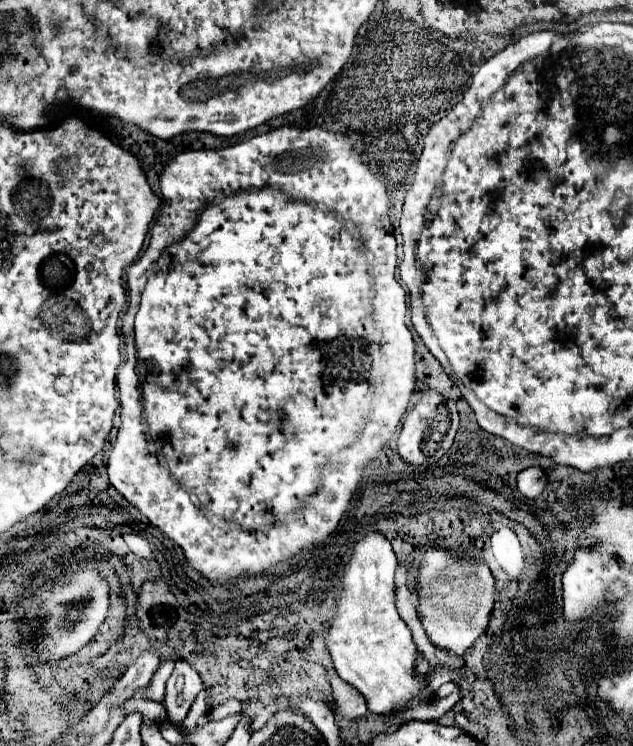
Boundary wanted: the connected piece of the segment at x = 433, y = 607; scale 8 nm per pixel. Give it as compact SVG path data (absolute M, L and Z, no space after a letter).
M430 545L418 565L418 619L438 649L464 657L474 641L486 633L496 603L496 581L482 559L452 553L448 547Z

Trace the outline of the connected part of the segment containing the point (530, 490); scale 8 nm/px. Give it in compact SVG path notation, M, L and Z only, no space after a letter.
M528 467L518 473L518 491L528 499L536 499L546 485L548 477L542 471L542 467Z

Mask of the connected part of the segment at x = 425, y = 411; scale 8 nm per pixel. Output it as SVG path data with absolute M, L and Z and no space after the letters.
M428 389L404 417L402 433L398 439L398 451L404 457L404 461L412 463L414 467L432 467L452 447L458 427L460 427L460 417L456 401L446 399L438 391Z

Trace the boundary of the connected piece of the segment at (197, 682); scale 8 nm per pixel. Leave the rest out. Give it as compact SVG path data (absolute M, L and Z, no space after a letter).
M184 659L176 661L174 673L166 683L164 707L170 719L186 719L190 705L194 703L198 691L202 689L202 679L194 667L190 667Z

